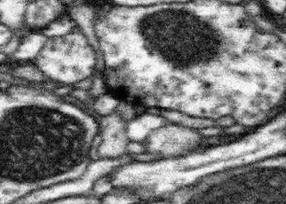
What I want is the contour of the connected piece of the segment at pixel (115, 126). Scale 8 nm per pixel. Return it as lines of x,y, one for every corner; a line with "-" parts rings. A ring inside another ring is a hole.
117,111
107,117
95,117
98,121
98,129
102,137
101,143
93,151
96,159
114,160
128,154
127,143
129,138
126,134
126,120

